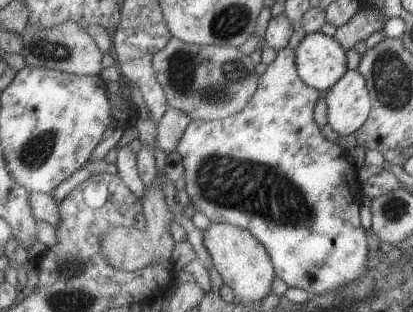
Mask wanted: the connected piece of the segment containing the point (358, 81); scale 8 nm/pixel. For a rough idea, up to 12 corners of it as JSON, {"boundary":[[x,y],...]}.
{"boundary":[[347,70],[326,92],[327,124],[356,132],[372,106],[365,78]]}

